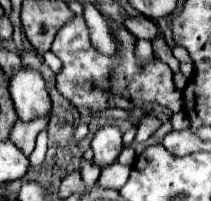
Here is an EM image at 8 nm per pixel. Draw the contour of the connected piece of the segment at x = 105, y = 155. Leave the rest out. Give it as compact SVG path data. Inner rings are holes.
M107 124L103 126L95 136L93 136L93 142L91 142L91 148L95 152L95 164L97 166L109 166L117 160L117 156L121 154L123 150L123 140L121 140L121 130L115 126L115 124Z

